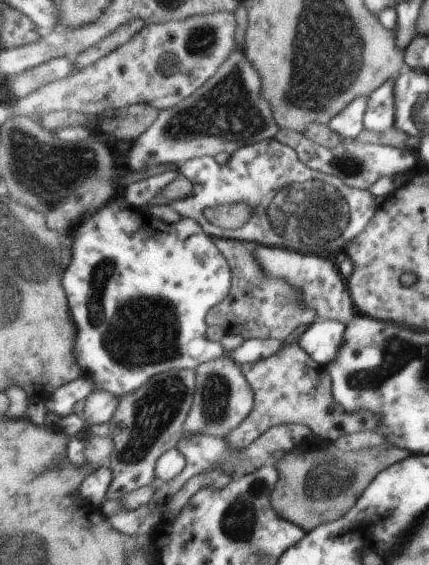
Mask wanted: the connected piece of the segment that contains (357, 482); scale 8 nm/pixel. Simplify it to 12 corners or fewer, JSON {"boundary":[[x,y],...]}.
{"boundary":[[335,443],[270,461],[269,503],[307,532],[347,516],[379,473],[411,455]]}

